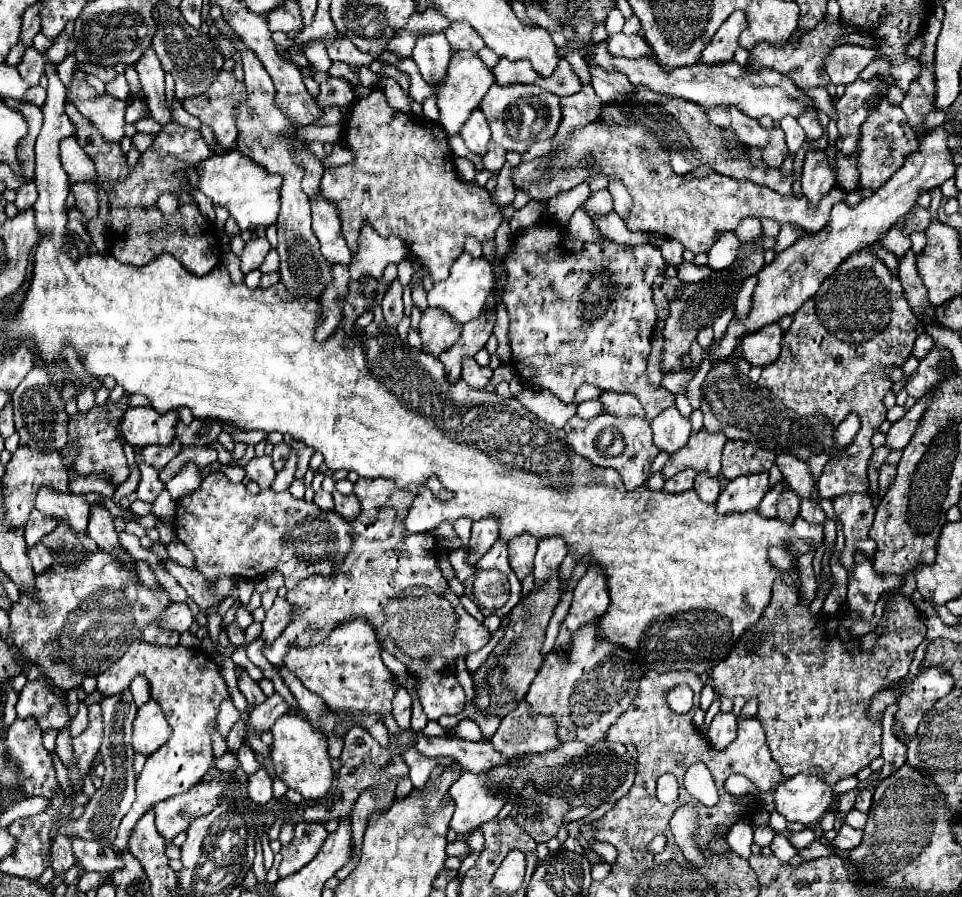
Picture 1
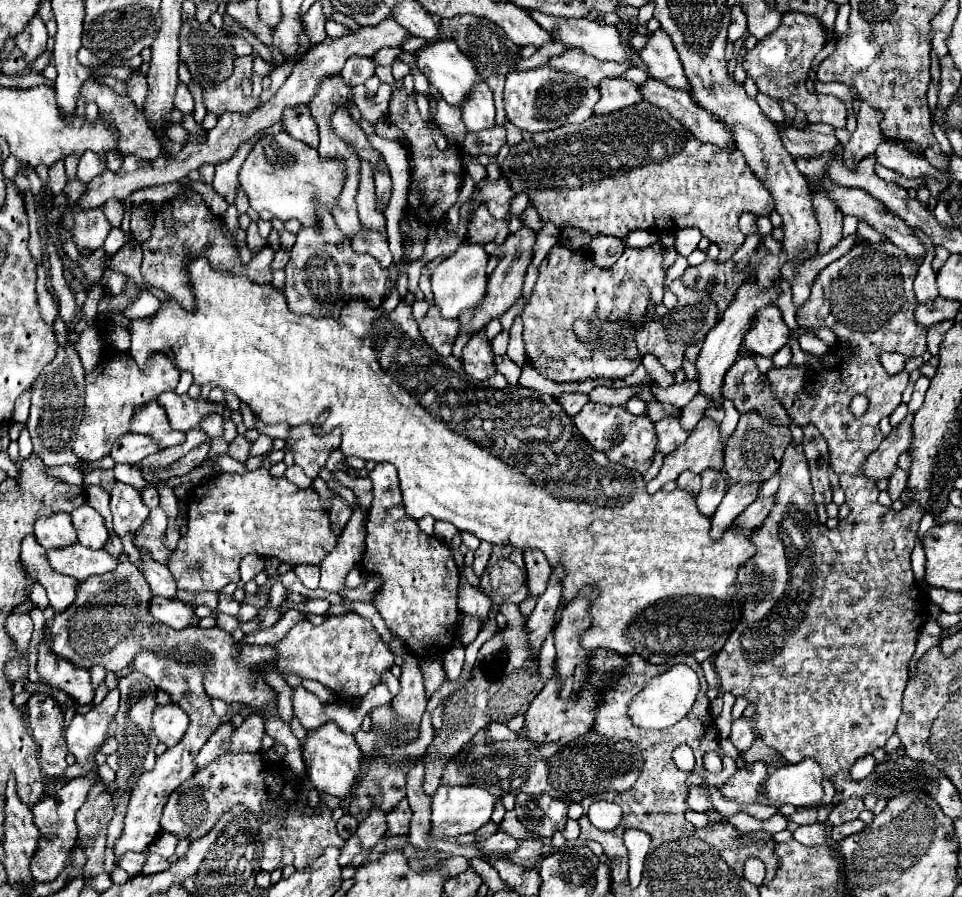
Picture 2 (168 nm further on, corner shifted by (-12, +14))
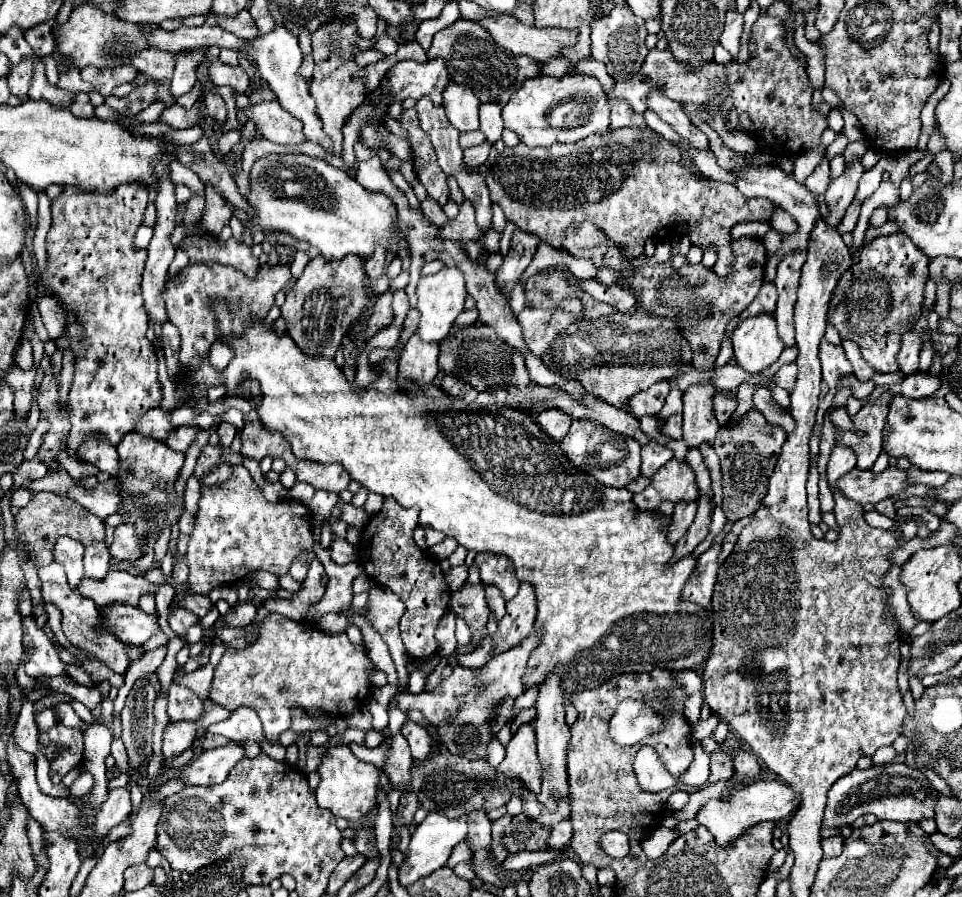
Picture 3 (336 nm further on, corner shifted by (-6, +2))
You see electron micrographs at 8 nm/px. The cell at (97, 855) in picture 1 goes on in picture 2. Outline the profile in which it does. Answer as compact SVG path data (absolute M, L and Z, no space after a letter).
M124 853L120 859L116 859L116 865L122 867L128 875L138 875L142 871L144 861L146 861L144 853Z

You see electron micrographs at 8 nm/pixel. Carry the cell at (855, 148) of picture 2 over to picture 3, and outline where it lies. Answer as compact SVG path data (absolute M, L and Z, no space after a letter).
M856 159L850 167L846 167L846 171L838 179L834 179L830 183L830 189L826 191L828 215L824 217L824 223L828 227L836 227L842 221L846 209L854 201L854 195L856 195L856 189L858 189L858 181L860 181L862 173L864 173L862 161Z

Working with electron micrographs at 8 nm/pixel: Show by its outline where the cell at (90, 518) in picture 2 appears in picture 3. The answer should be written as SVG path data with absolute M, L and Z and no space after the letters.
M104 543L86 545L84 569L86 569L88 579L102 581L108 575L108 561L110 561L110 551L108 551L108 547Z

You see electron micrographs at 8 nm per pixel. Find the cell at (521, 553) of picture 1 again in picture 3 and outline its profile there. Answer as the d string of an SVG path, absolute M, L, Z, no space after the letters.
M522 583L514 599L506 603L506 615L498 621L498 631L492 635L492 655L500 655L520 645L534 629L536 597L534 587Z

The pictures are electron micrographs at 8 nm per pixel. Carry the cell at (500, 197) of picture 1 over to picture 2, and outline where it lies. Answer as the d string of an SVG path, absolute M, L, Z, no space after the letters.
M502 175L498 181L478 183L478 189L474 191L472 201L474 201L474 207L480 205L480 201L486 201L492 217L506 217L508 209L510 209L510 201L514 195L516 193L512 191L508 179Z

